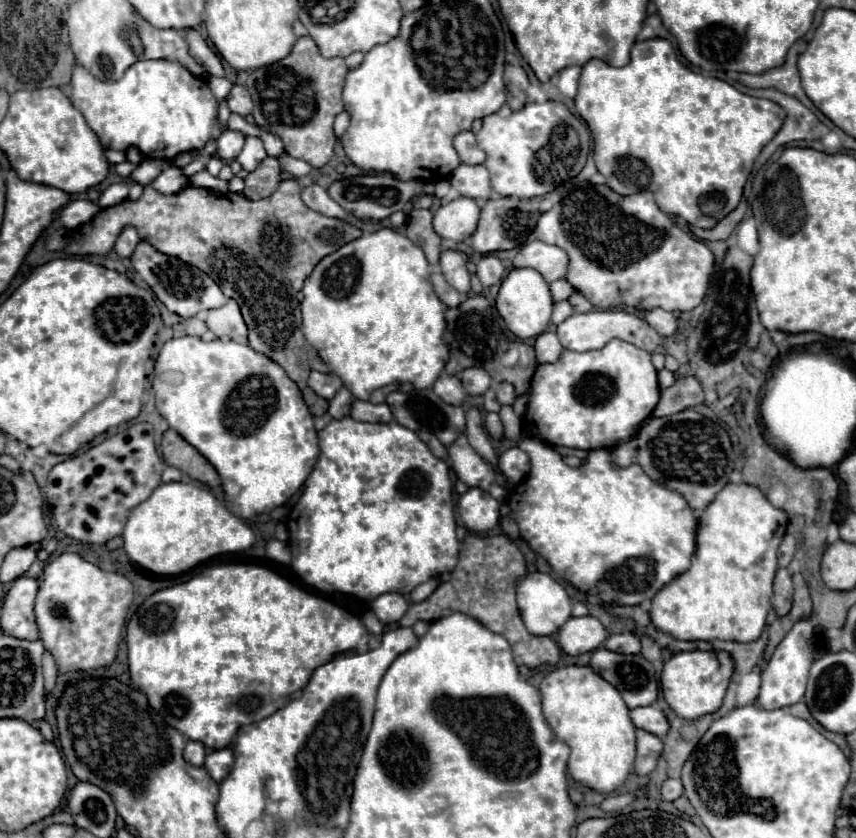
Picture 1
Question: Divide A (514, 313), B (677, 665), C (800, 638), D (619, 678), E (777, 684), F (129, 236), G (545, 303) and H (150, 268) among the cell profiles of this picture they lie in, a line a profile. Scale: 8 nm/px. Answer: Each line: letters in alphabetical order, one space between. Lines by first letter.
A G
B
C E
D
F
H

